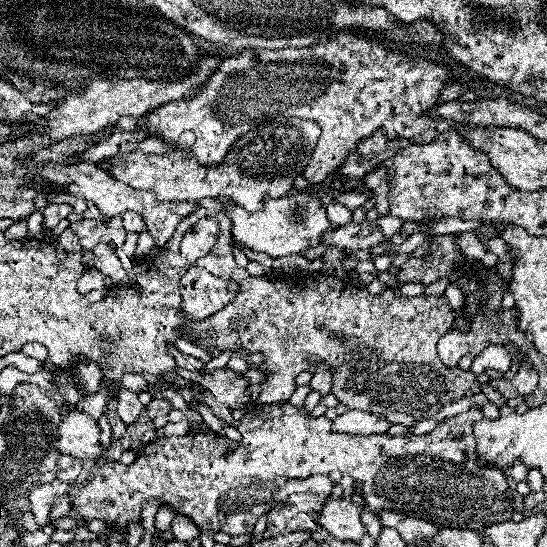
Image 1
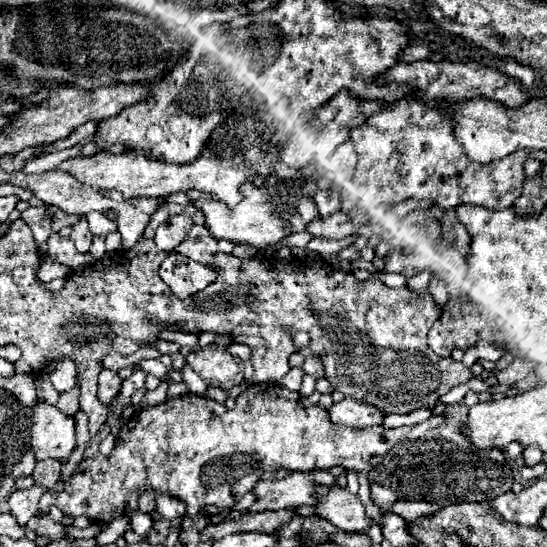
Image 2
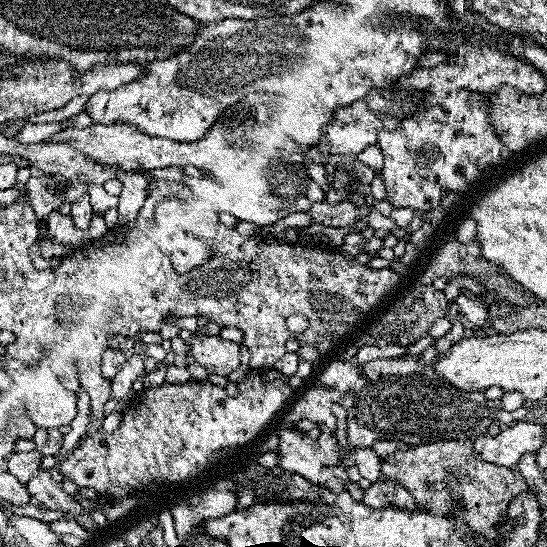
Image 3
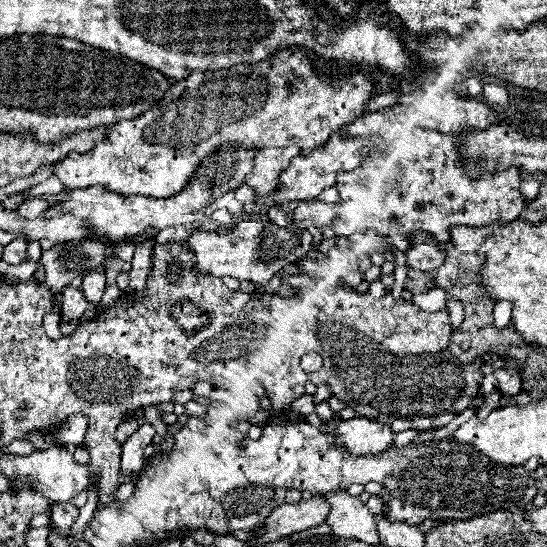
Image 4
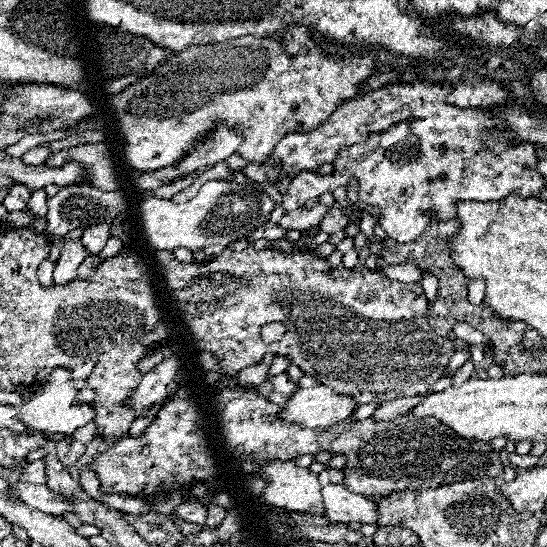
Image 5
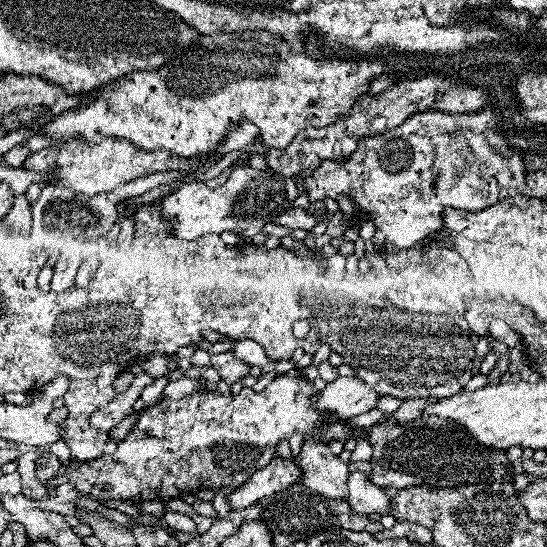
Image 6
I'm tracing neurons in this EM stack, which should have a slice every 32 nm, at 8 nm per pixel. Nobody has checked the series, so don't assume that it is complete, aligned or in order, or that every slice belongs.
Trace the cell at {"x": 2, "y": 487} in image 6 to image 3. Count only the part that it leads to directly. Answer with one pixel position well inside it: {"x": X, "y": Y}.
{"x": 24, "y": 466}

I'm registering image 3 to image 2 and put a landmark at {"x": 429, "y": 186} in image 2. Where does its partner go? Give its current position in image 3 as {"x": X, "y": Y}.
{"x": 464, "y": 176}

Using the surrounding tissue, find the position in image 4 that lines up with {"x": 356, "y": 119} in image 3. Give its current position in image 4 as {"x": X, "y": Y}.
{"x": 314, "y": 164}

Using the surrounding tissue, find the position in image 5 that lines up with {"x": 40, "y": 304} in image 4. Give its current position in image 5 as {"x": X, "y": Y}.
{"x": 37, "y": 252}

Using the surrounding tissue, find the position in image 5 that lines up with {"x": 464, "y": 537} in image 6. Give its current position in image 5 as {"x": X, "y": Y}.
{"x": 449, "y": 533}

